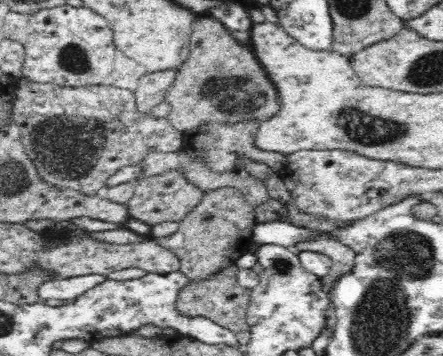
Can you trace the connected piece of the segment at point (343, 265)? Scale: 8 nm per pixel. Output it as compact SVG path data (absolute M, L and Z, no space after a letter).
M317 239L311 243L301 243L297 245L295 251L313 251L332 259L332 268L325 277L322 287L327 293L332 284L335 284L342 275L348 274L354 267L355 252L334 239Z

